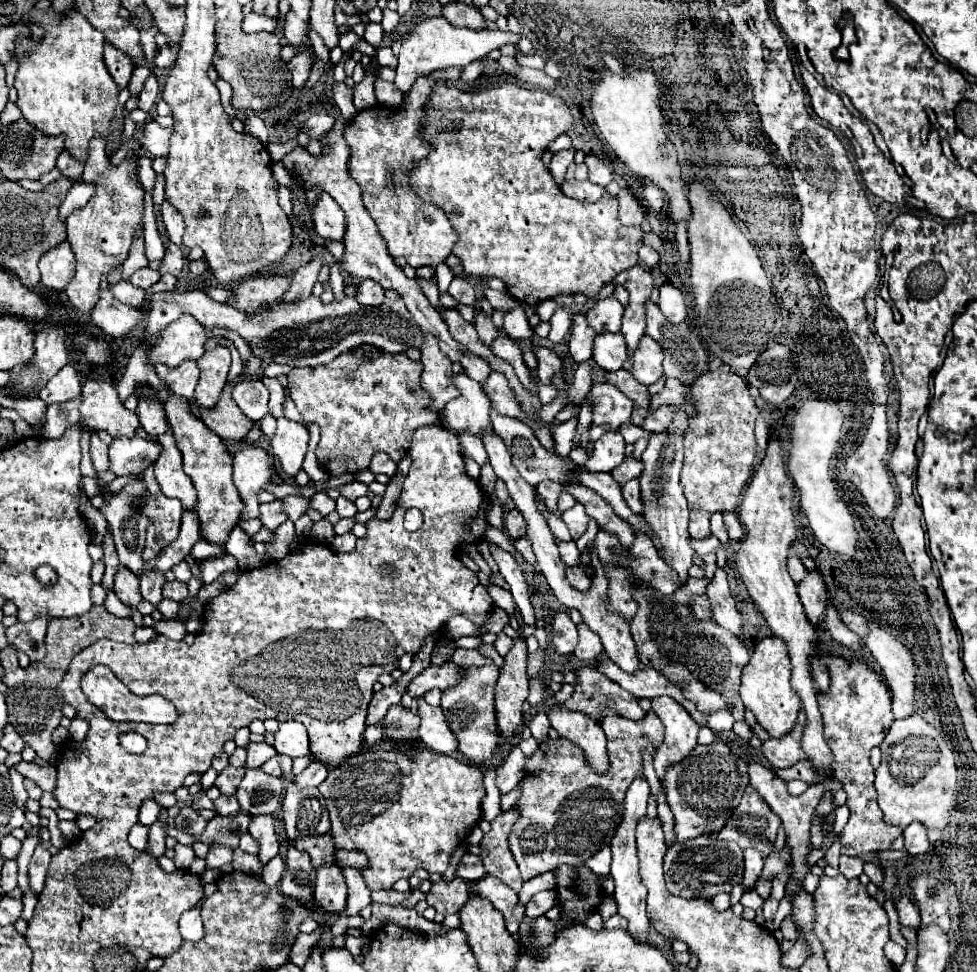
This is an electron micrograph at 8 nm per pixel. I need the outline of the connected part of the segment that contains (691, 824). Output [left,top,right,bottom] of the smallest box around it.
[664,741,748,843]

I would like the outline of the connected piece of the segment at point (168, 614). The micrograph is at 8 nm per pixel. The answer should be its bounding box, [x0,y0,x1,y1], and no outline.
[156,601,178,621]

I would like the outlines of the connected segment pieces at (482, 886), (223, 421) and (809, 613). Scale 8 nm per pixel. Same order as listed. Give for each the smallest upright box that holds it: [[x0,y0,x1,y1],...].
[[470,875,526,935],[200,389,252,441],[798,571,828,625]]

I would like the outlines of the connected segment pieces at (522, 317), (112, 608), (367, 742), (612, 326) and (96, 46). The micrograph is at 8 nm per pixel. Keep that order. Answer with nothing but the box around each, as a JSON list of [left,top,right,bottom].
[[504,305,534,339],[104,591,132,619],[364,725,382,747],[588,295,624,333],[14,9,124,163]]

